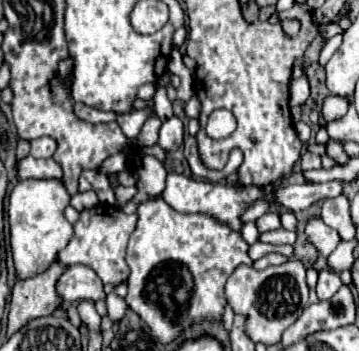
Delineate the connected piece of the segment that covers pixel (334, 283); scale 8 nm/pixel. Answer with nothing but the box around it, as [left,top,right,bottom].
[316,270,342,298]

